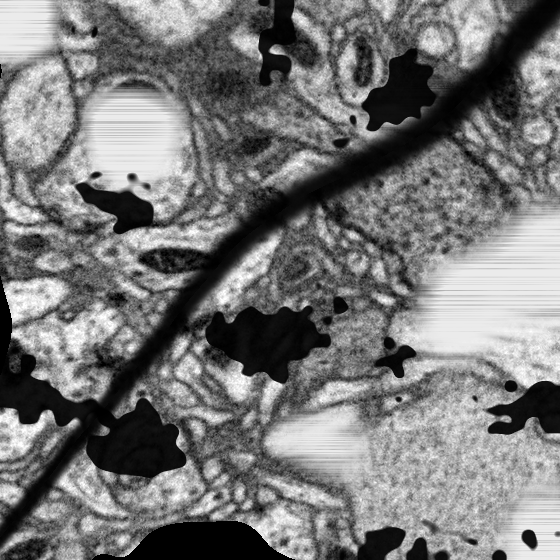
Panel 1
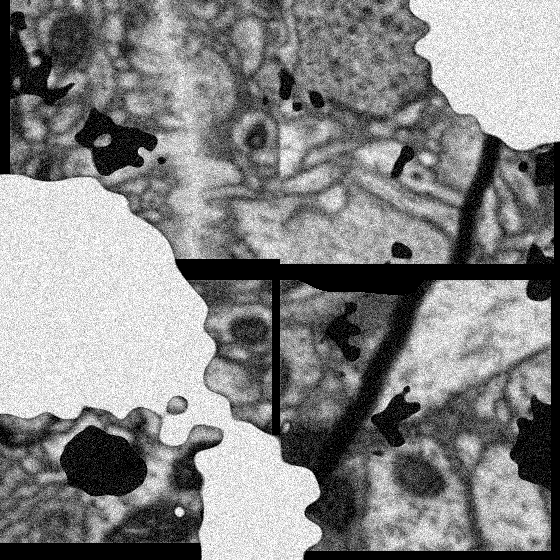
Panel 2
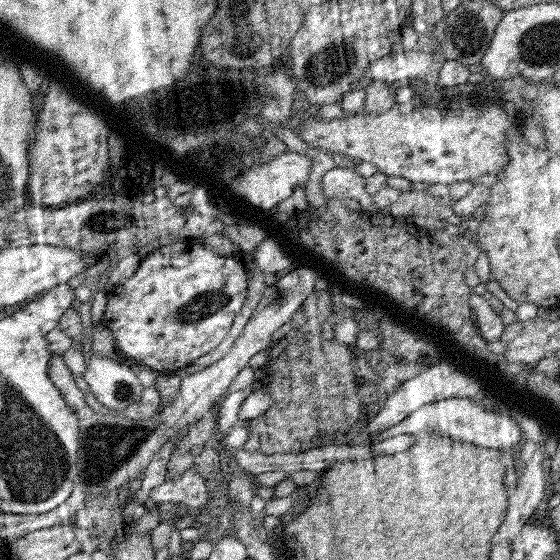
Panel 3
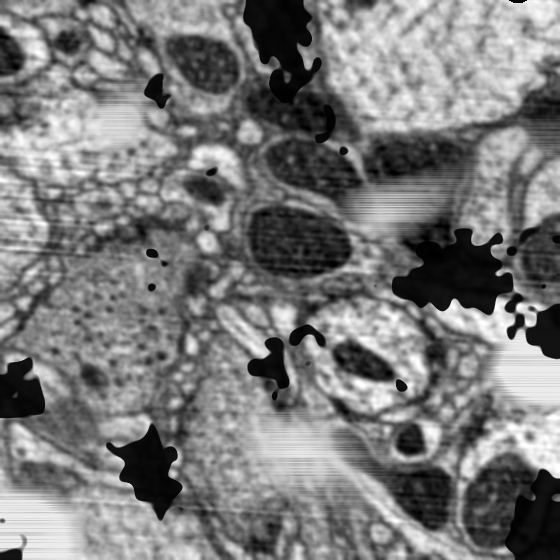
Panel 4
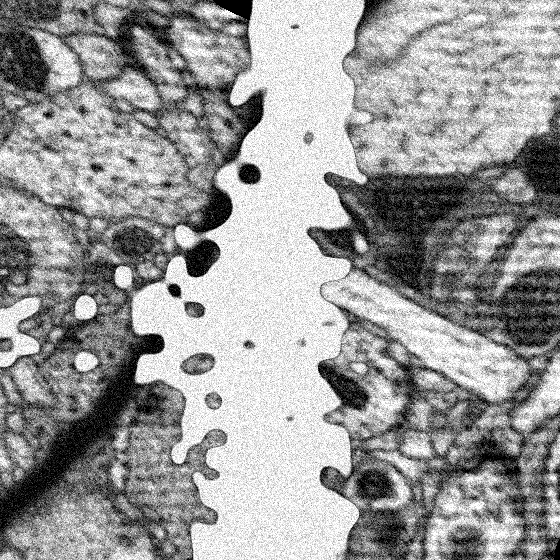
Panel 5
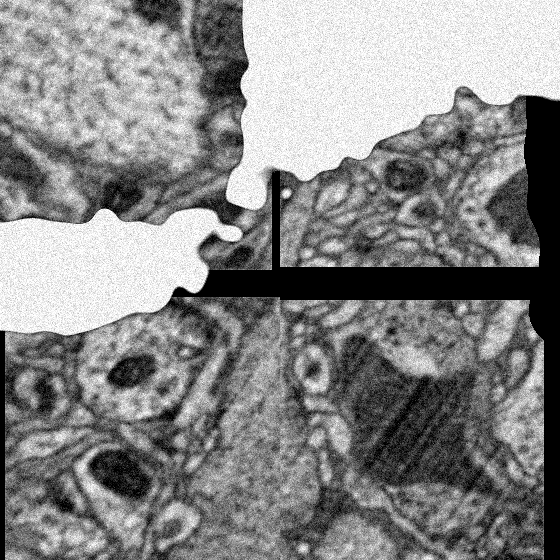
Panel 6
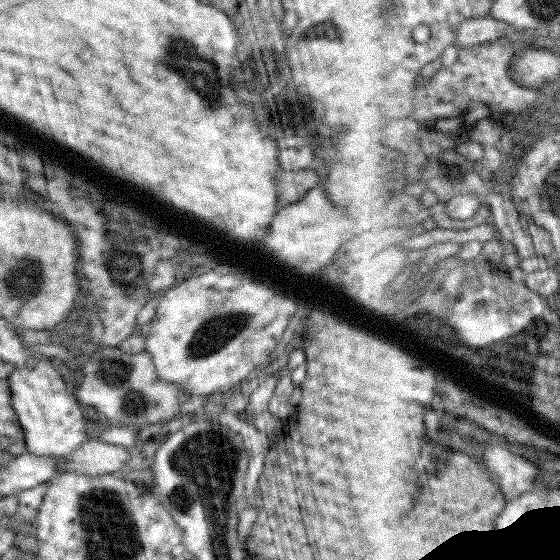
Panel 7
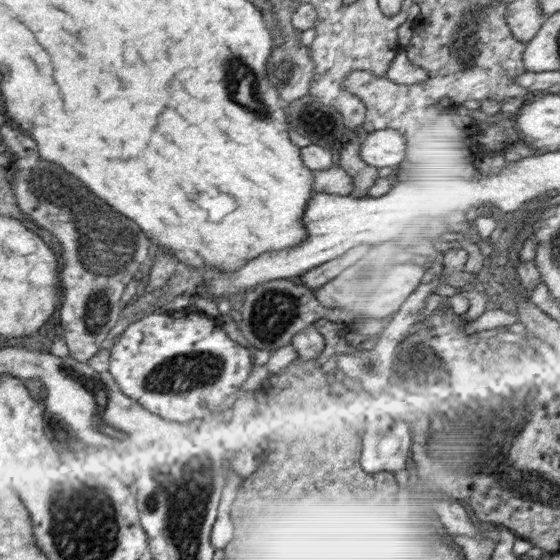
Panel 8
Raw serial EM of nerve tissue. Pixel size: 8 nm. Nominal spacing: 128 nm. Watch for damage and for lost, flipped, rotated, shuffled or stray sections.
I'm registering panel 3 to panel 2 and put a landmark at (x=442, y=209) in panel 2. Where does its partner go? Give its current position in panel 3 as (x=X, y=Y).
(x=342, y=428)

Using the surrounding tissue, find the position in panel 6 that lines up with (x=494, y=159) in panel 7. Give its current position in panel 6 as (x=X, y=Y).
(x=452, y=170)

